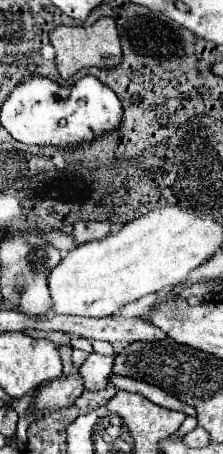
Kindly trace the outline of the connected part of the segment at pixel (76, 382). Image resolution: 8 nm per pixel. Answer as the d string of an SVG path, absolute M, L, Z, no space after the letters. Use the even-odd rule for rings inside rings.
M79 373L63 375L59 379L39 385L33 407L39 411L57 411L61 407L73 405L73 401L83 393L83 381Z

